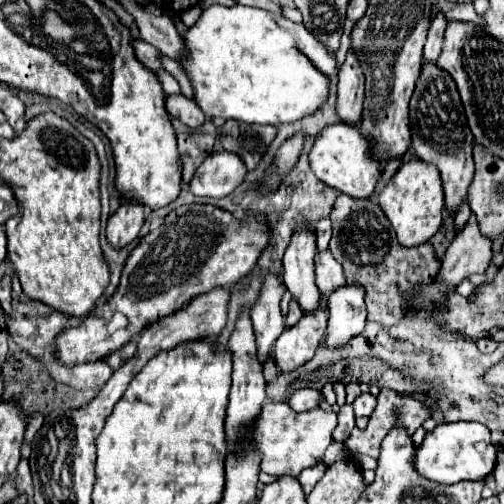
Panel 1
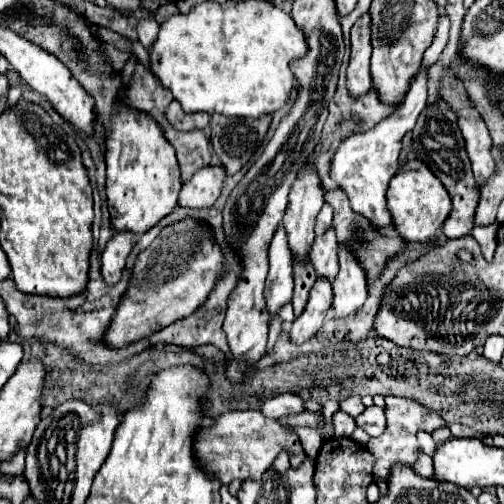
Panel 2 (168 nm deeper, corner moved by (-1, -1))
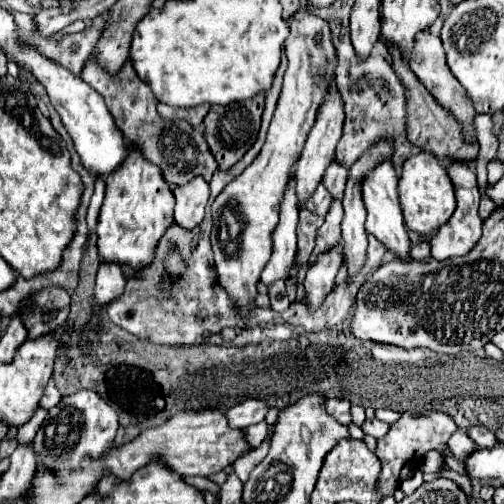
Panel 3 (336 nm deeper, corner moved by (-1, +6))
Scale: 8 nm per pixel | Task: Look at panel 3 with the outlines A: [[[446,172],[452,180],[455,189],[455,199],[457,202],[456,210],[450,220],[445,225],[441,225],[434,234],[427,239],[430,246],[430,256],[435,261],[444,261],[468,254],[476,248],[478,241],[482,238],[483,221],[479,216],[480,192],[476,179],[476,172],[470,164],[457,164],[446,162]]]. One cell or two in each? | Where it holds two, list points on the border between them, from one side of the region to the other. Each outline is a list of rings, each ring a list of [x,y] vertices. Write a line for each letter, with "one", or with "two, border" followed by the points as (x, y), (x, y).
A: one

